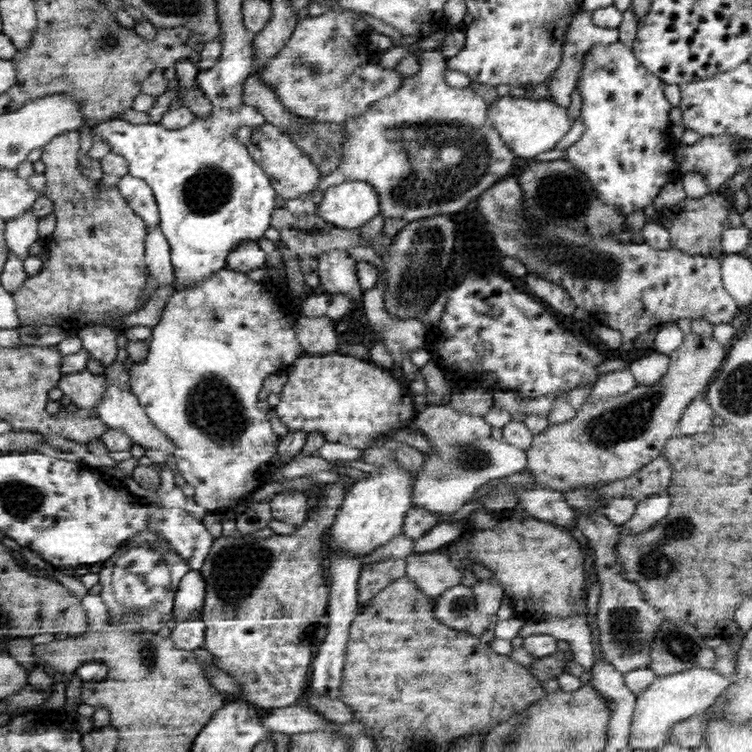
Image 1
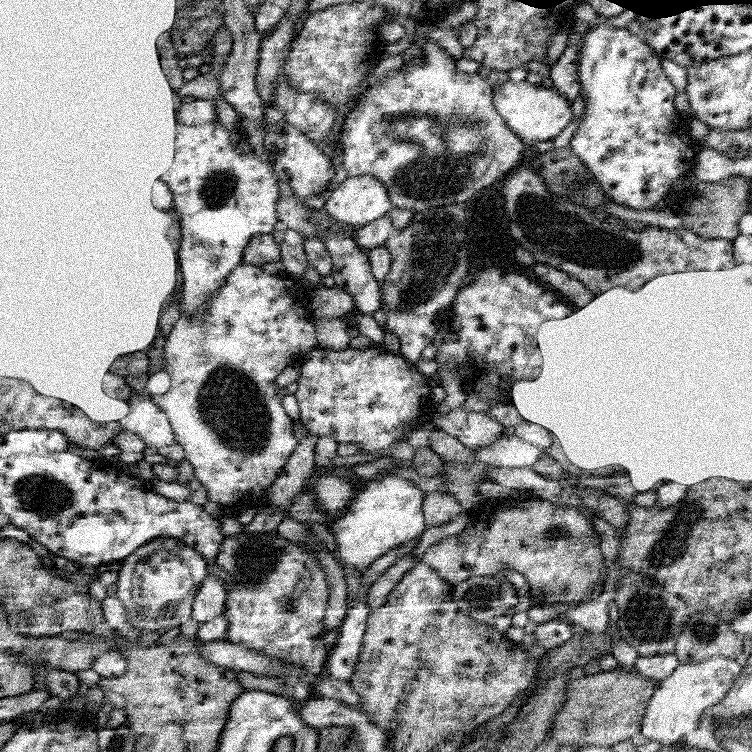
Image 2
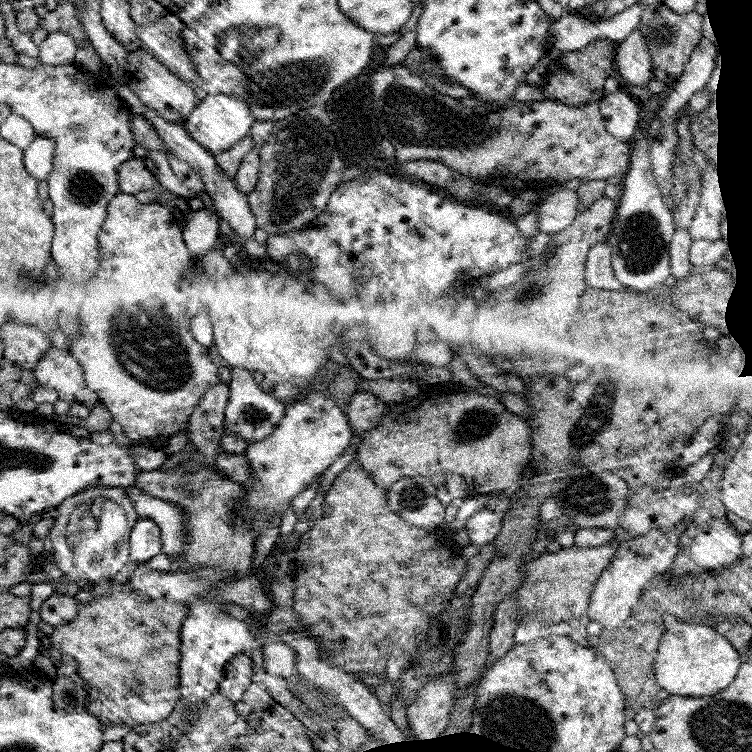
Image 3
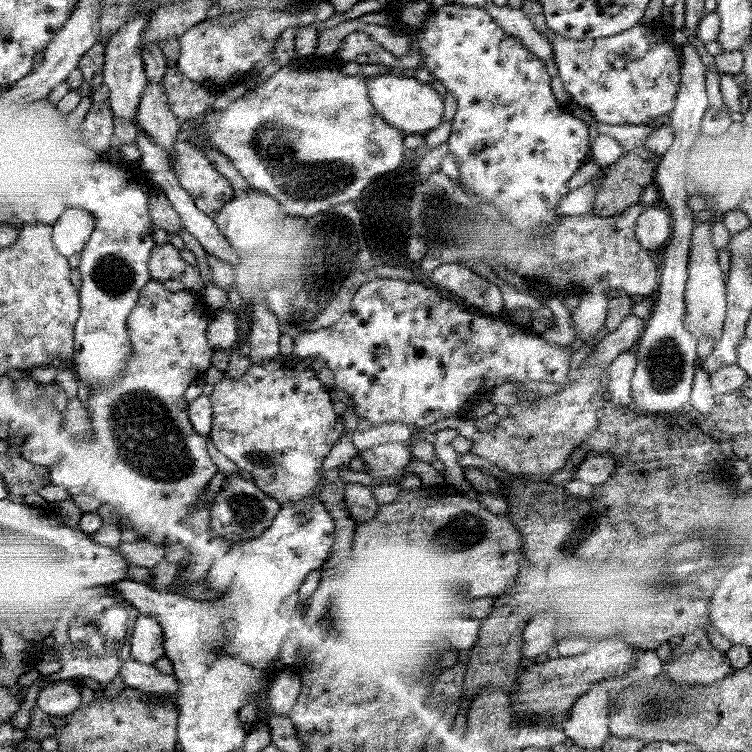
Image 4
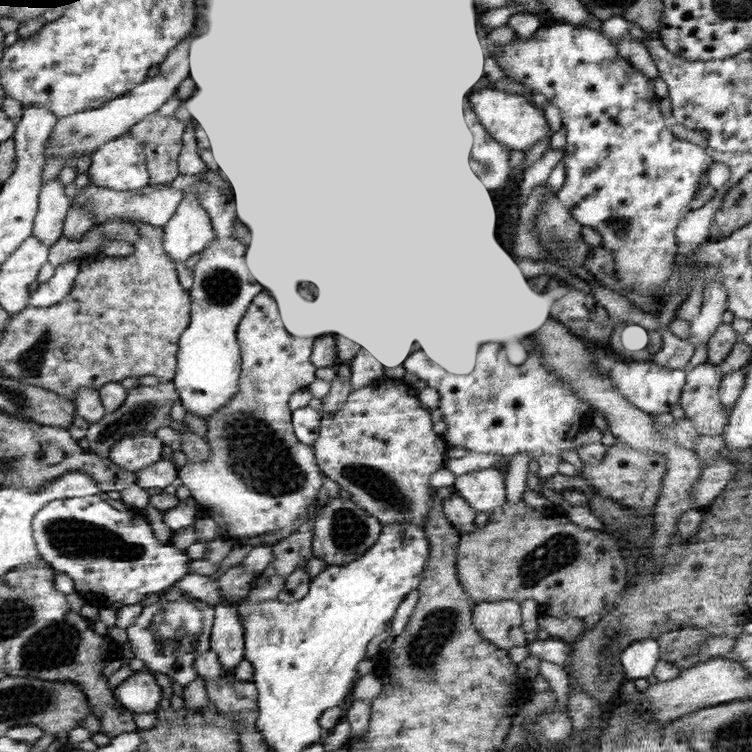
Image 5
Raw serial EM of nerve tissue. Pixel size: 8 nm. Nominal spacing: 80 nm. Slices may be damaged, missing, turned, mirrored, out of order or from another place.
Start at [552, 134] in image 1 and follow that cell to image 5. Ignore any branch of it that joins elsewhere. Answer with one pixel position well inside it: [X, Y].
[516, 124]

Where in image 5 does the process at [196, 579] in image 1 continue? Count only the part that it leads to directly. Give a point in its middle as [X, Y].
[228, 636]

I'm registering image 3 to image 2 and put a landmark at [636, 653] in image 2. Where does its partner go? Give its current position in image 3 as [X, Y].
[577, 532]

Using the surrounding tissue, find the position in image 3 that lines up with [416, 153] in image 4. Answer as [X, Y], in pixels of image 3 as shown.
[381, 49]

